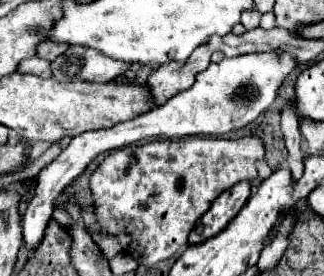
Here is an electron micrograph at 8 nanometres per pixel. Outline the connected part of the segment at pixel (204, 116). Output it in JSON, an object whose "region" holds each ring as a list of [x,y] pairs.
{"region":[[[248,53],[248,55],[236,55],[232,59],[222,59],[220,63],[212,63],[206,71],[196,75],[196,83],[168,99],[164,105],[140,115],[138,119],[130,119],[124,123],[118,123],[110,129],[100,131],[86,131],[82,135],[76,135],[70,145],[48,165],[38,173],[38,185],[32,201],[28,203],[28,209],[24,213],[24,245],[30,251],[36,251],[42,243],[44,231],[48,221],[52,219],[54,211],[54,199],[58,193],[72,183],[74,177],[86,169],[86,165],[104,151],[122,149],[126,145],[134,145],[142,139],[152,137],[168,137],[168,139],[180,139],[180,137],[194,137],[194,135],[224,135],[232,129],[242,129],[250,121],[254,121],[260,113],[264,113],[276,99],[280,83],[290,75],[290,71],[296,67],[296,61],[284,53]]]}

